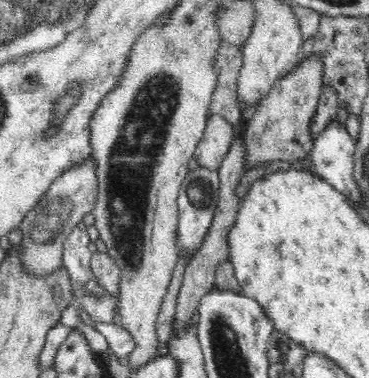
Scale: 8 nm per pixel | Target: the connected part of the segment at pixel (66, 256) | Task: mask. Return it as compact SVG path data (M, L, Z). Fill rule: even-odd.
M79 221L67 236L64 244L63 262L67 274L75 281L83 283L87 289L104 296L107 294L92 277L89 268L89 259L92 253L89 251L89 235L83 221Z

